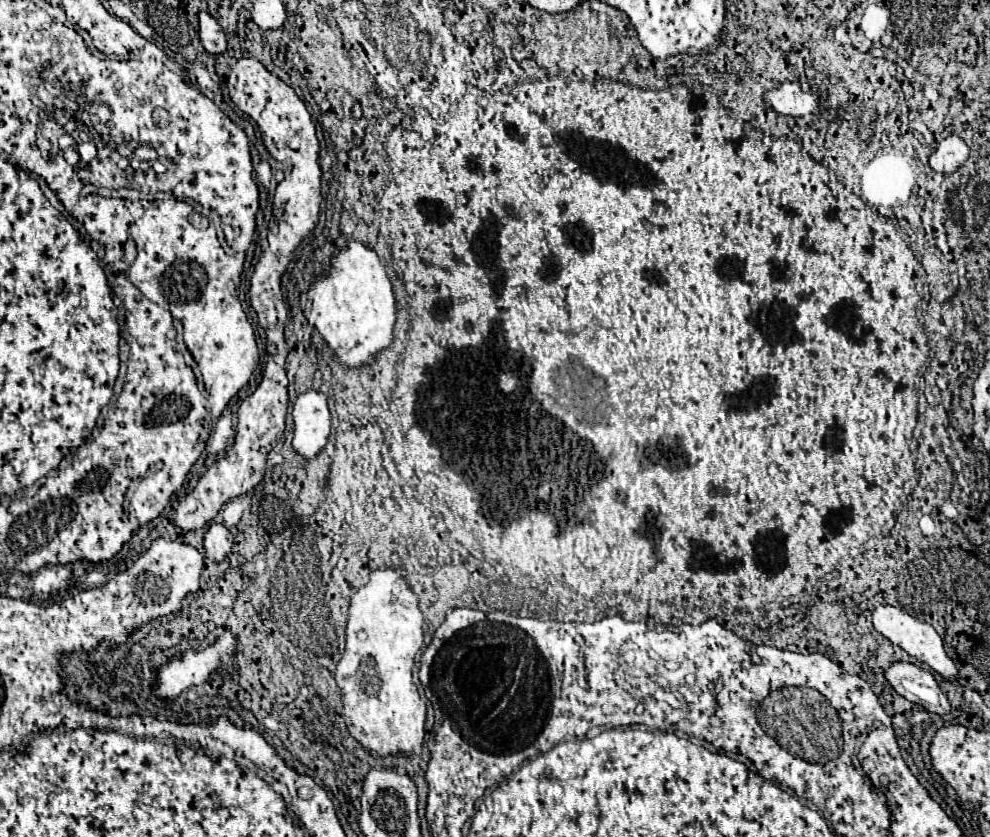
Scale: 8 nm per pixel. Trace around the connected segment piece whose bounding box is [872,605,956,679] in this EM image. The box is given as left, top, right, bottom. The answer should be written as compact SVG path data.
M878 605L872 611L872 623L874 623L874 627L876 627L878 633L882 633L894 645L902 647L908 655L912 655L918 661L922 661L924 665L928 665L932 671L940 673L944 679L956 679L956 667L954 667L952 659L948 657L948 653L944 651L942 637L936 633L936 629L930 623L920 621L920 619L908 615L906 611L898 609L898 607L892 607L892 605Z

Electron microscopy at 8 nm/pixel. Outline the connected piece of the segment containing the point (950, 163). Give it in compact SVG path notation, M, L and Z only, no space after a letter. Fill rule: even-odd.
M950 135L944 141L940 141L934 153L930 155L930 167L940 173L952 173L960 165L964 165L964 161L968 159L968 153L970 153L970 147L966 145L966 141L960 139L958 135Z

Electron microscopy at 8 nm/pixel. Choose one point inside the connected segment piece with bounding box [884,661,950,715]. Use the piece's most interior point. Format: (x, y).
(919, 686)

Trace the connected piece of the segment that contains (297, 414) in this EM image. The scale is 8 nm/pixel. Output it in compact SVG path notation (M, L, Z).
M306 391L294 401L294 441L292 447L298 455L312 459L328 441L330 411L326 395L320 391Z

